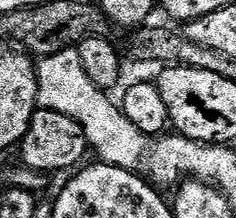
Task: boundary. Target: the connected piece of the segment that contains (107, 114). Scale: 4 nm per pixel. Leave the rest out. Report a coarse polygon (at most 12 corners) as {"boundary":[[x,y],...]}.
{"boundary":[[79,51],[43,57],[37,105],[82,126],[99,163],[139,169],[144,136],[82,70]]}

